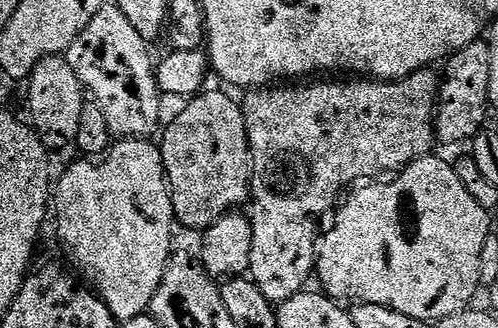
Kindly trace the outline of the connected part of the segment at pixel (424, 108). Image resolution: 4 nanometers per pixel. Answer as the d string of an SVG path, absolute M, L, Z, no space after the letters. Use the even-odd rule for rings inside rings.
M420 72L414 77L406 79L404 82L351 80L355 82L347 82L344 86L339 82L319 82L316 86L303 86L307 84L283 84L278 88L260 89L258 93L256 93L259 95L257 95L248 106L245 106L245 127L247 126L247 136L251 140L251 152L255 156L255 166L253 162L253 185L249 190L253 202L255 198L255 207L249 210L251 227L253 228L253 252L251 253L249 278L271 303L278 304L289 300L294 294L300 293L300 291L306 287L303 285L305 285L310 278L312 281L313 275L317 270L317 234L315 238L315 218L321 217L322 214L329 213L328 215L330 215L332 211L336 209L340 199L344 197L345 192L350 191L356 184L362 183L364 180L378 179L380 176L386 175L383 174L386 170L398 172L402 170L404 166L410 166L416 158L424 157L424 155L428 153L427 145L433 142L433 126L428 119L432 117L432 103L434 103L437 98L437 78L435 82L435 78L431 74L434 73ZM418 110L421 117L428 117L427 122L423 118L411 118Z

